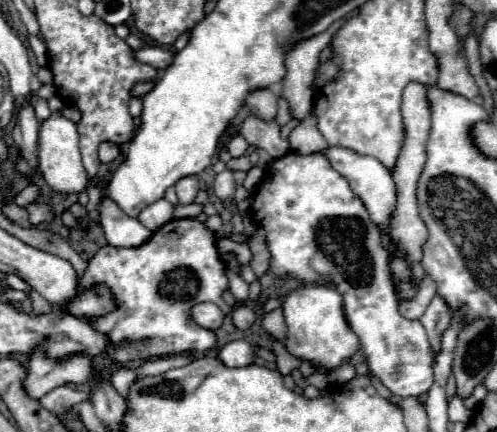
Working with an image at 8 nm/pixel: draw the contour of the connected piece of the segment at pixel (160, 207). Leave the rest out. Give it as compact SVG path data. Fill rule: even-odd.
M161 198L139 214L139 222L143 222L143 226L147 226L151 232L155 232L159 226L173 220L173 208L175 208L173 204L169 204L165 198Z

